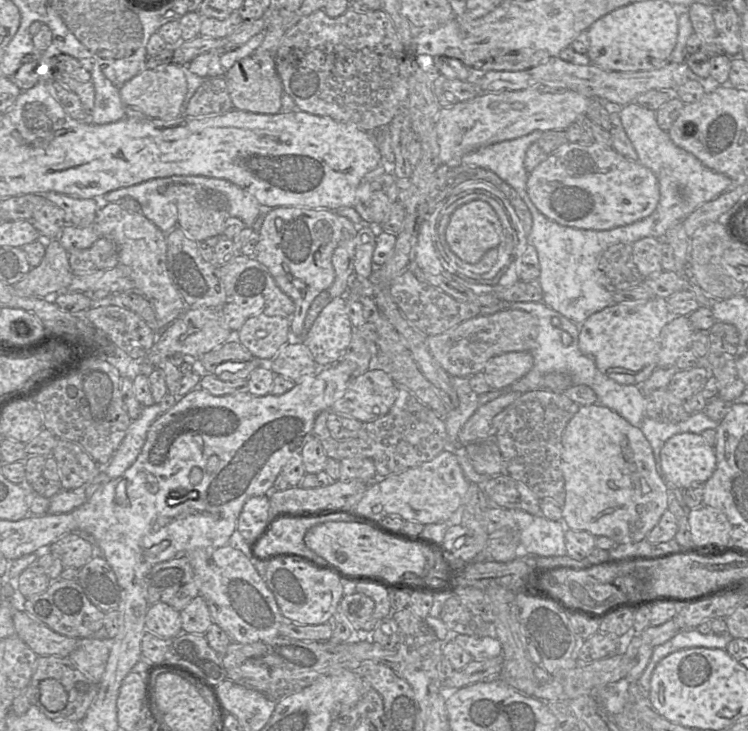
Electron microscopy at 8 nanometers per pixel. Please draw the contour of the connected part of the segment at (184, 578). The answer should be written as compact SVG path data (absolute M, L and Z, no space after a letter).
M186 556L154 565L146 576L149 605L165 603L178 612L199 595L195 574Z

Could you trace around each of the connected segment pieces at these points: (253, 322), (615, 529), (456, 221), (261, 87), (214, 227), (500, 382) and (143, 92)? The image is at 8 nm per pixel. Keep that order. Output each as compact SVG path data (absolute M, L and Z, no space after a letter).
M264 312L248 318L235 333L235 338L260 360L272 360L292 339L290 320Z
M598 402L580 406L577 413L568 422L562 435L561 461L565 481L565 503L561 508L561 521L570 530L587 531L594 537L605 536L616 544L635 543L645 539L646 535L658 524L661 516L668 509L667 482L656 471L656 463L650 443L639 427L632 426L618 413L602 406Z
M473 200L459 206L446 228L446 241L451 251L462 261L475 264L487 251L496 248L502 239L502 226L497 213L485 201Z
M252 54L236 62L224 75L227 89L235 110L256 114L278 114L284 94L281 80L275 69L271 54Z
M173 184L166 188L165 197L176 204L178 209L177 227L180 227L190 238L198 243L204 243L210 237L223 236L225 221L230 217L226 211L227 201L223 195L194 184Z
M508 352L491 358L483 373L492 390L507 390L528 374L533 366L534 358L531 352Z
M169 64L156 69L145 69L126 82L120 89L120 97L127 108L140 111L151 119L163 121L181 117L181 106L187 93L186 66Z

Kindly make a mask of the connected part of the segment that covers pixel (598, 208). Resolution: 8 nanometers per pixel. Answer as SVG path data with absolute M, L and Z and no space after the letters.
M567 142L529 173L527 194L545 217L560 225L602 231L650 216L658 206L660 187L650 169L626 159L612 147Z

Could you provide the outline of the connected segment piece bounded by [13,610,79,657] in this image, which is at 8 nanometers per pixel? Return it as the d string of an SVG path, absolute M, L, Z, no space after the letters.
M24 610L13 613L15 634L38 656L56 655L68 657L79 639L59 634Z

